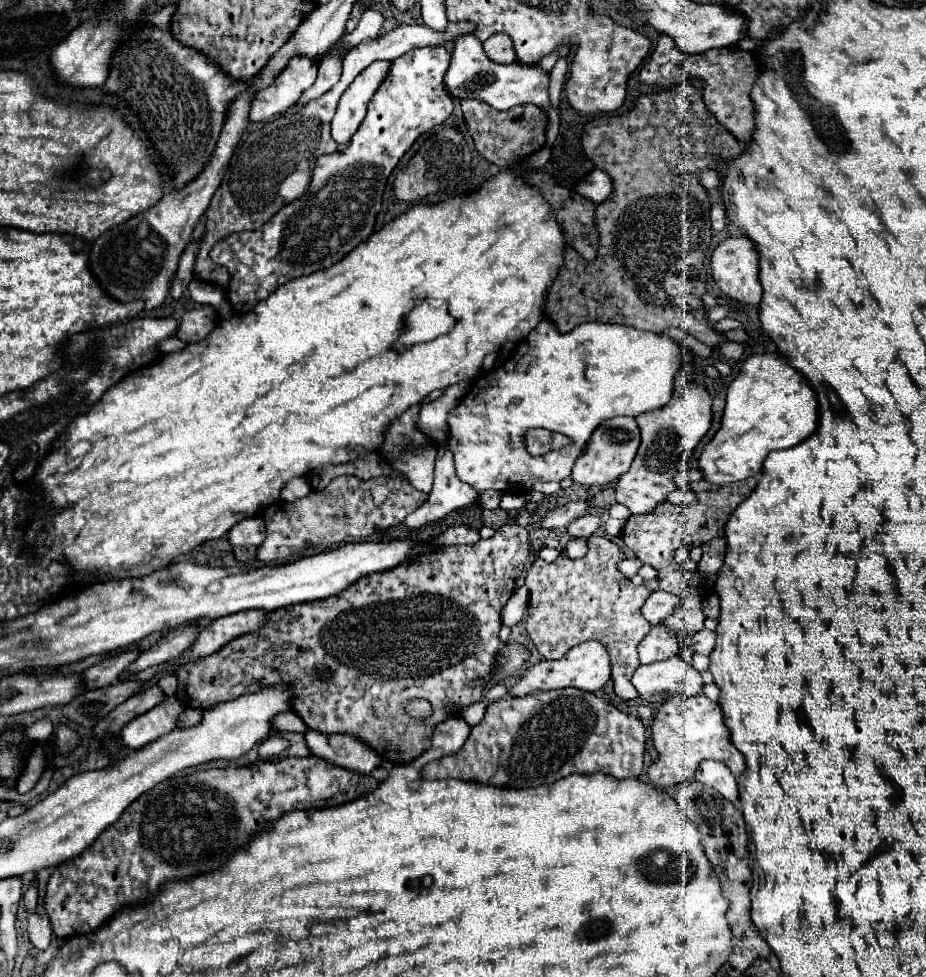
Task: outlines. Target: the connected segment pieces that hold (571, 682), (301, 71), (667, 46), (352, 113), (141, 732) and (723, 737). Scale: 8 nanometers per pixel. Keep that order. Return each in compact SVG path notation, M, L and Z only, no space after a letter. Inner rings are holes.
M596 641L580 643L572 647L562 659L558 661L546 661L528 667L522 677L516 681L516 685L510 689L514 697L524 697L534 691L550 691L550 689L562 689L562 687L576 687L582 691L598 691L602 689L610 679L610 657L604 645L598 645Z
M292 57L268 87L254 93L250 105L250 121L262 123L282 115L316 81L316 73L318 65L310 57Z
M660 35L654 53L648 57L648 61L640 67L640 81L648 85L658 87L672 87L678 83L678 77L700 77L706 83L704 89L704 103L708 111L714 113L714 117L740 141L748 143L750 135L754 131L754 107L750 101L750 89L752 81L758 77L758 61L752 51L742 49L708 49L708 53L698 53L688 57L688 53L680 53L676 45L672 45L672 39L668 35Z
M376 61L368 69L364 69L344 91L332 121L332 137L338 145L346 145L366 117L366 105L384 81L388 69L388 61Z
M168 697L166 703L156 705L148 713L124 725L124 729L120 731L122 743L130 749L140 749L150 741L156 741L160 735L166 735L172 729L176 729L180 711L182 711L182 705L174 697Z
M704 695L692 699L672 697L666 703L662 703L652 723L652 739L660 755L658 761L648 769L648 777L652 785L658 789L672 787L682 781L693 779L698 763L702 763L704 759L726 763L734 777L738 777L744 771L744 757L730 741L730 733L728 727L724 725L720 705L716 701L710 701ZM674 703L688 703L688 705L676 707Z

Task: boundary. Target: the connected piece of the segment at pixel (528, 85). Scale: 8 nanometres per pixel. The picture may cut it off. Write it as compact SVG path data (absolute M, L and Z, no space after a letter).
M460 37L452 43L450 53L450 67L444 75L444 85L454 99L480 99L488 103L490 107L498 111L508 111L516 105L532 103L540 109L548 111L548 73L544 73L538 65L522 65L522 63L510 63L500 65L486 57L482 43L472 37Z

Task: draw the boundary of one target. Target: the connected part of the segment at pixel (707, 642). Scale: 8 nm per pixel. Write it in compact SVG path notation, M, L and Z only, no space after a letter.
M700 629L698 633L692 635L694 653L710 655L710 651L714 649L714 641L716 641L716 633L714 633L714 631L710 631L710 629Z

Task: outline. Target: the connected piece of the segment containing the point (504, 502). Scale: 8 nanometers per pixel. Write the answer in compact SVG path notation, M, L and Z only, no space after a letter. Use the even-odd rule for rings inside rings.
M504 493L500 499L500 509L520 509L526 503L524 495L512 495L512 493Z

